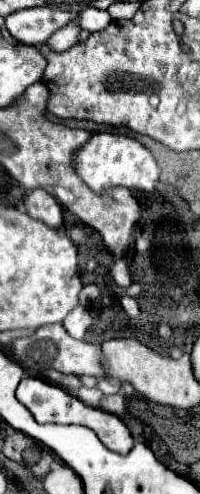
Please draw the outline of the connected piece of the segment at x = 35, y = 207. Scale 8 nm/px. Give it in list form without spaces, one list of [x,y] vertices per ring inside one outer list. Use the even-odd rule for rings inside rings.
[[[35,189],[25,197],[25,209],[31,217],[43,221],[45,225],[59,229],[63,227],[63,213],[61,205],[43,189]]]

